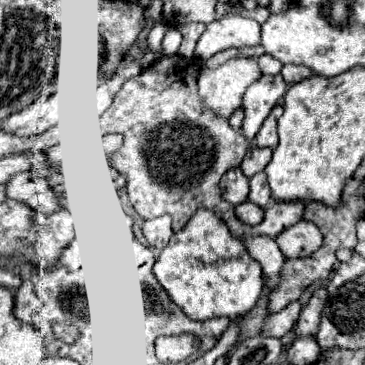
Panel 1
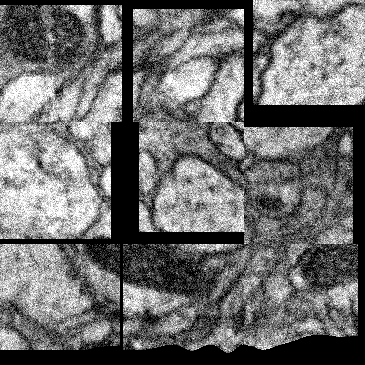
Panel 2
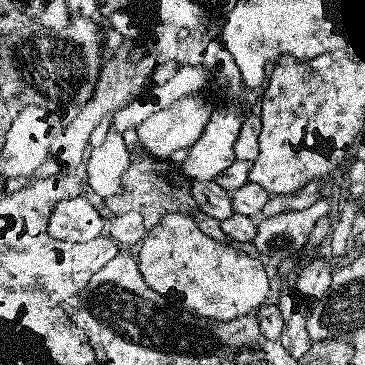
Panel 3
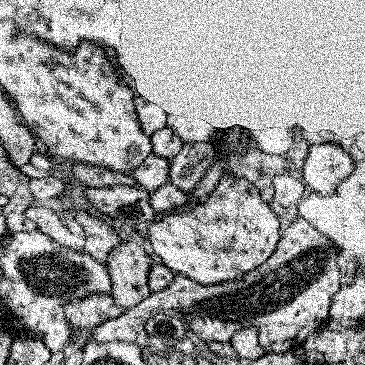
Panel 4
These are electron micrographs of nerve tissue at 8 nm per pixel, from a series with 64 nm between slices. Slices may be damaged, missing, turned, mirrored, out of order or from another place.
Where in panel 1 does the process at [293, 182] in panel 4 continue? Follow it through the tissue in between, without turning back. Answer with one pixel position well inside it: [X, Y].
[158, 232]

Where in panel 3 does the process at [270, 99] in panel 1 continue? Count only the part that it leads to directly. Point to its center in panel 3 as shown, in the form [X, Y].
[212, 157]

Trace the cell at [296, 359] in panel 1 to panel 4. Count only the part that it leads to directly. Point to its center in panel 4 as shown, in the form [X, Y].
[127, 264]

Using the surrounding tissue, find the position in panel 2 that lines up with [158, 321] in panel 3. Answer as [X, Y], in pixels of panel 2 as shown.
[160, 263]

